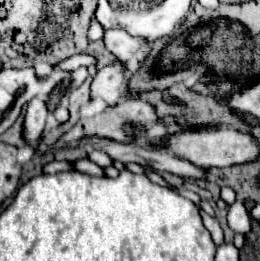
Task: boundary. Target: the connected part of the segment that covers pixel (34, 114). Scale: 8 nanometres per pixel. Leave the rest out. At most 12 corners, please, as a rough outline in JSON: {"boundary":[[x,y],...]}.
{"boundary":[[31,100],[25,116],[25,138],[31,148],[41,140],[47,104]]}

